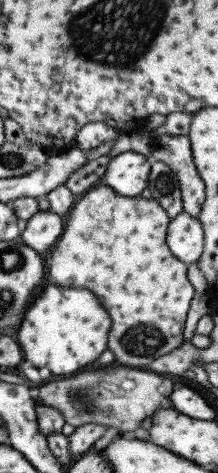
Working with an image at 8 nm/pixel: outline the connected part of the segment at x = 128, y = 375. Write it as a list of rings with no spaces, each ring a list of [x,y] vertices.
[[[104,367],[96,371],[84,371],[74,377],[52,381],[40,387],[36,404],[55,407],[62,414],[64,421],[73,428],[86,423],[116,427],[118,435],[125,431],[134,431],[146,417],[153,417],[157,409],[171,407],[169,395],[176,388],[176,383],[162,374],[143,368]]]

